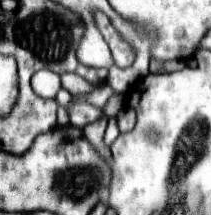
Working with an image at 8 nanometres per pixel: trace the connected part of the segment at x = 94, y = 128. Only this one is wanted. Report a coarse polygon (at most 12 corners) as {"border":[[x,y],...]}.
{"border":[[108,117],[84,127],[86,139],[110,161],[110,149],[104,143]]}

